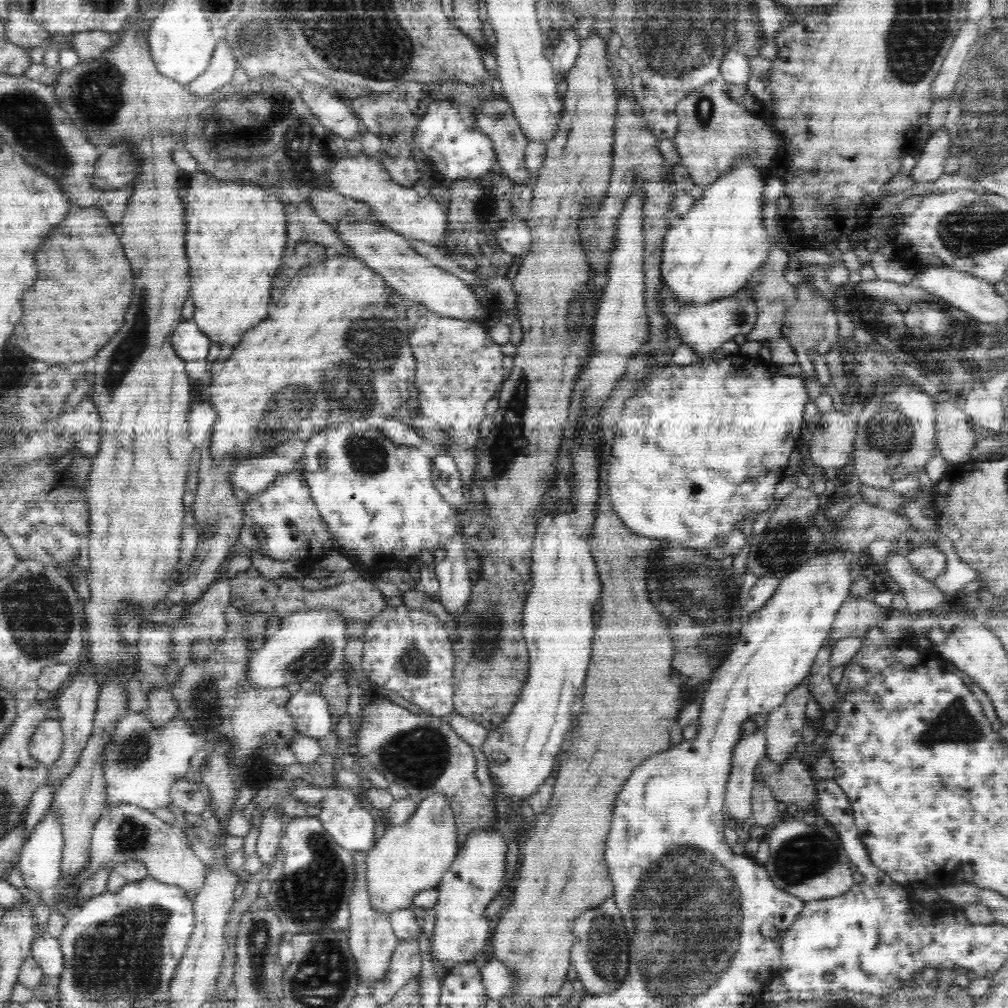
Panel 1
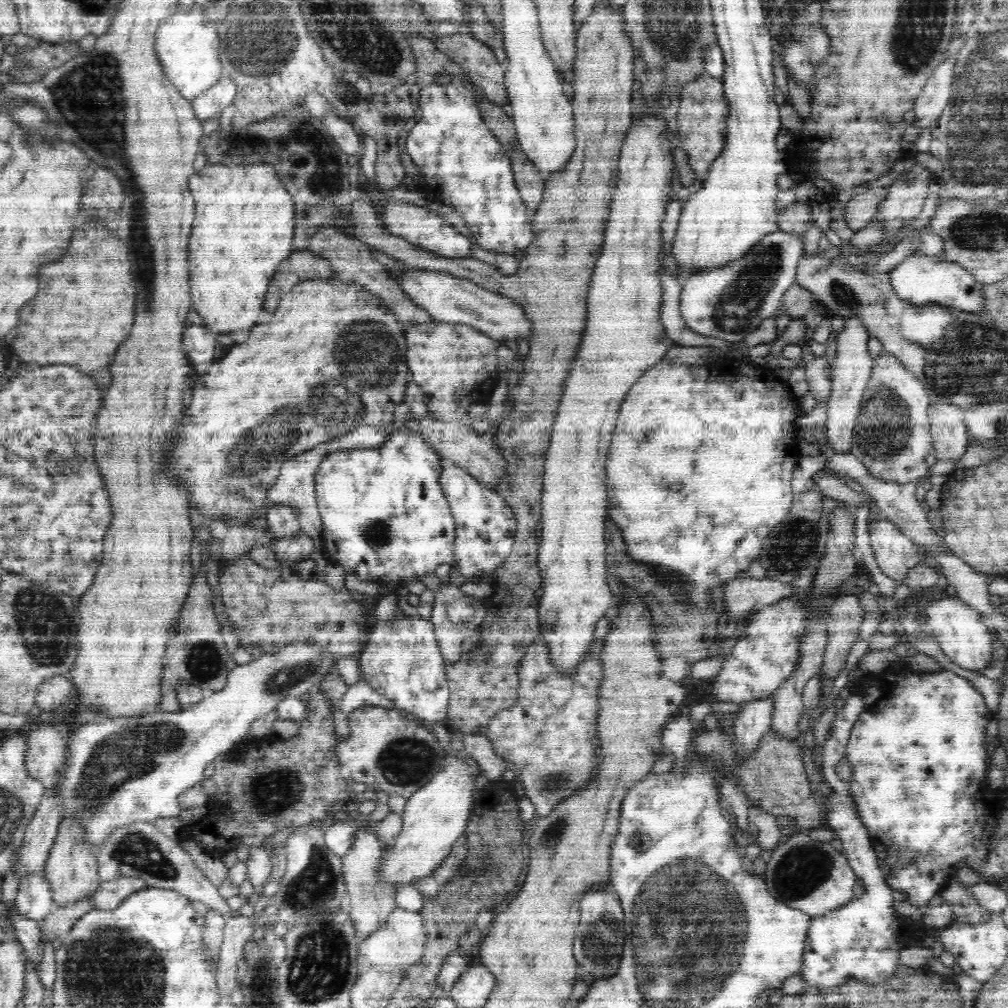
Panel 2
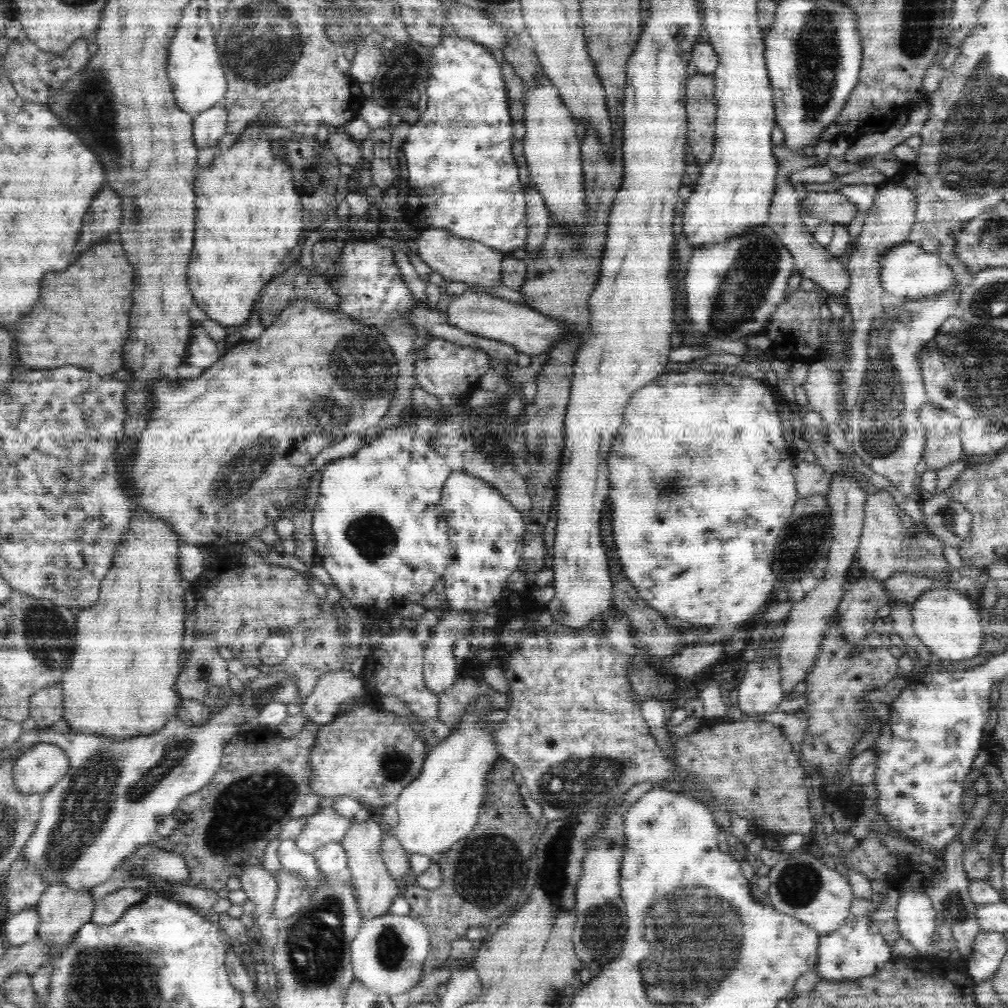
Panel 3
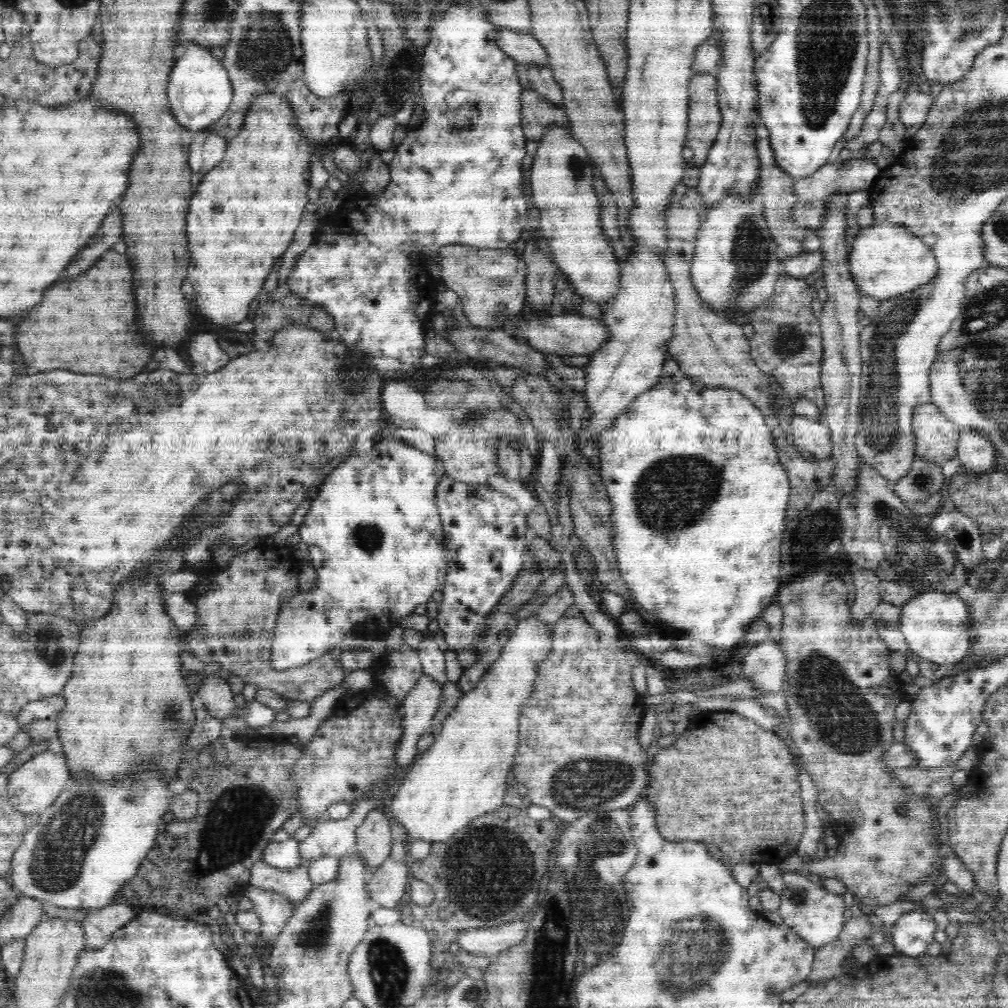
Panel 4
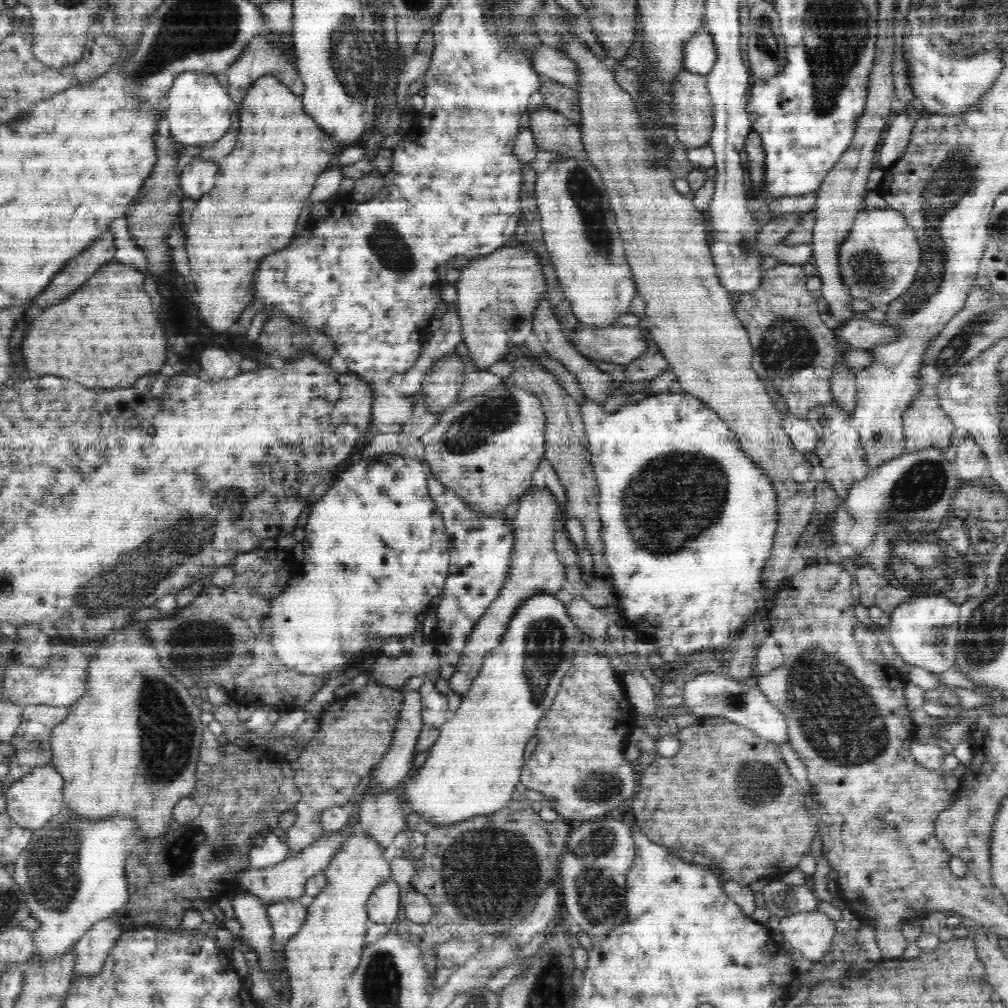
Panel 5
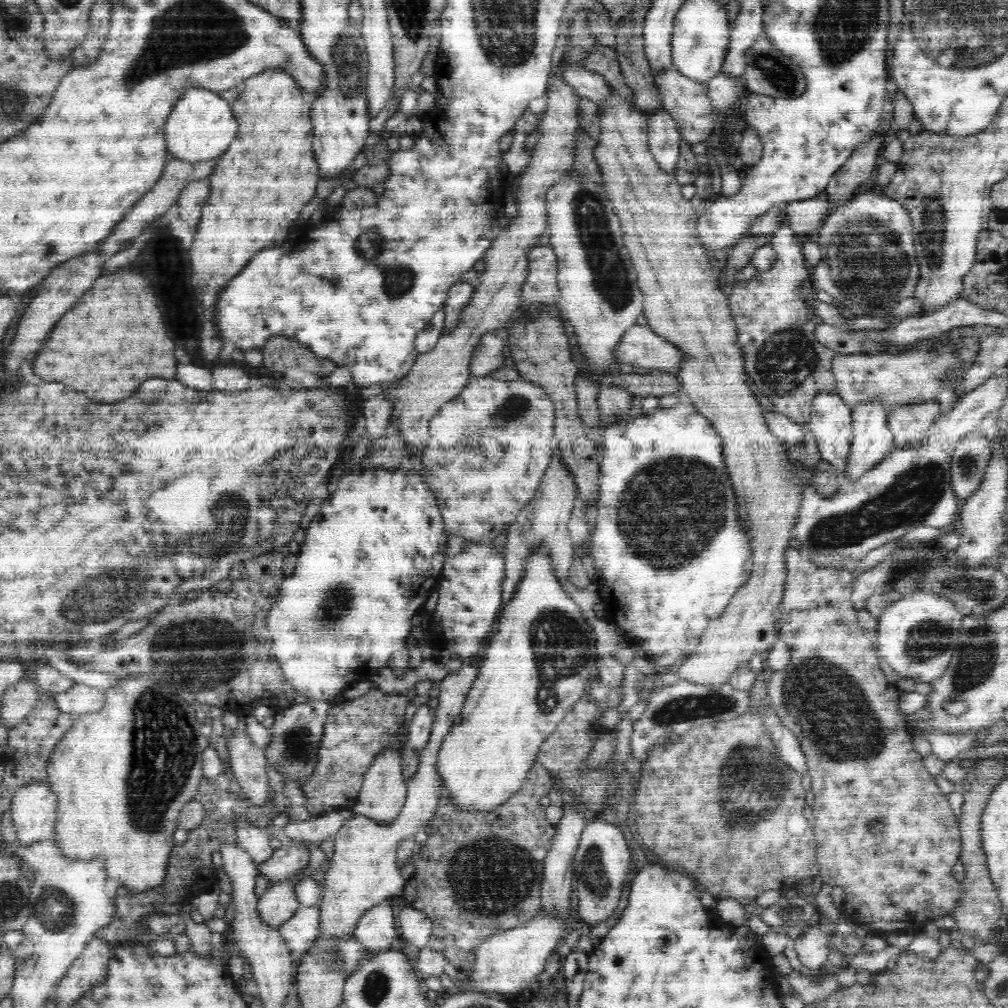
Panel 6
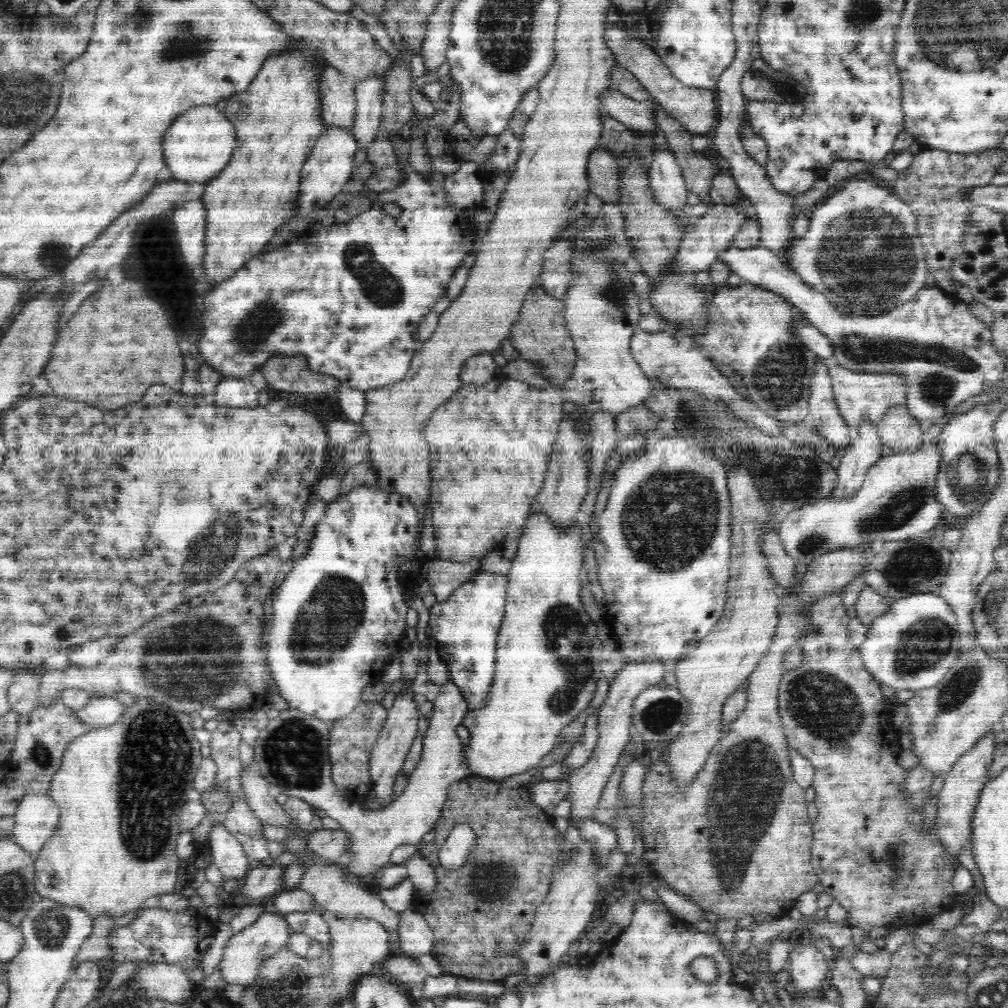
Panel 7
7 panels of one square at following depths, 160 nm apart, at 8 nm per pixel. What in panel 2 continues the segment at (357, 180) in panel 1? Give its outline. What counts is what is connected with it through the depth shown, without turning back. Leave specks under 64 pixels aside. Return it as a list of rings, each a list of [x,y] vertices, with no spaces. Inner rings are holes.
[[[386,198],[386,202],[380,206],[380,210],[382,210],[383,224],[386,224],[388,233],[399,236],[422,250],[433,252],[444,258],[468,258],[471,256],[472,241],[466,235],[460,234],[455,226],[446,223],[437,213],[426,212],[420,206],[394,202],[392,198],[390,200]]]

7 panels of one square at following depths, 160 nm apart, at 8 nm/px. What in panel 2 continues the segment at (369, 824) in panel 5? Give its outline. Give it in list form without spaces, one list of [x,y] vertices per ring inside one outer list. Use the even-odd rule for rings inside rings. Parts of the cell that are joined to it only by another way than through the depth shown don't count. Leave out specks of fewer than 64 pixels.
[[[370,827],[356,832],[354,844],[342,857],[343,875],[348,893],[347,909],[355,924],[356,936],[360,940],[382,928],[387,923],[393,909],[397,907],[395,895],[398,888],[395,888],[394,885],[381,884],[376,876],[377,863],[384,858],[384,852],[384,845]]]

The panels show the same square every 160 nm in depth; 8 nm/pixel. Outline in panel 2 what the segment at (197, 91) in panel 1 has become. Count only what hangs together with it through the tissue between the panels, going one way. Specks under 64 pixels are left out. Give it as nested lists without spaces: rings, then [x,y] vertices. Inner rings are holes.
[[[222,71],[218,82],[212,88],[208,88],[206,92],[192,100],[196,118],[202,123],[210,118],[216,118],[224,108],[232,104],[236,93],[237,88],[231,76]]]

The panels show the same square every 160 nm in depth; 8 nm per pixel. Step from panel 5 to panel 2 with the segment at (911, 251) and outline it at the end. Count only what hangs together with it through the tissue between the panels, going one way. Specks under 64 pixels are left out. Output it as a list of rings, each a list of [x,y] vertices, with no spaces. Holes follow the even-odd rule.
[[[922,254],[907,256],[890,271],[889,275],[885,274],[885,280],[892,285],[902,300],[908,300],[912,304],[925,305],[932,302],[966,312],[986,309],[986,302],[983,301],[983,284],[978,283],[976,278],[962,266],[936,256],[929,257]]]

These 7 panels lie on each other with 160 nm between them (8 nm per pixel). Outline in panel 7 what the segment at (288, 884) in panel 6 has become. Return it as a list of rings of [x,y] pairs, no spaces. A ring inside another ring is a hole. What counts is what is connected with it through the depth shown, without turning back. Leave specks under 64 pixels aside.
[[[264,912],[255,923],[231,936],[219,962],[220,976],[224,984],[254,985],[255,980],[260,976],[260,968],[264,960],[276,954],[288,942],[290,932],[284,915],[279,912]]]

